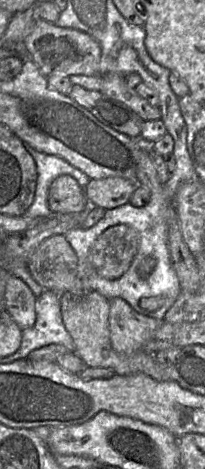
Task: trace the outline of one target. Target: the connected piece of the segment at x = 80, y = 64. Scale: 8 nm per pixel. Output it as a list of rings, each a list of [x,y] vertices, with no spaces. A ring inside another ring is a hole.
[[[36,16],[32,29],[22,42],[28,52],[29,59],[47,77],[50,75],[100,75],[101,47],[87,33],[72,28],[60,27]]]

